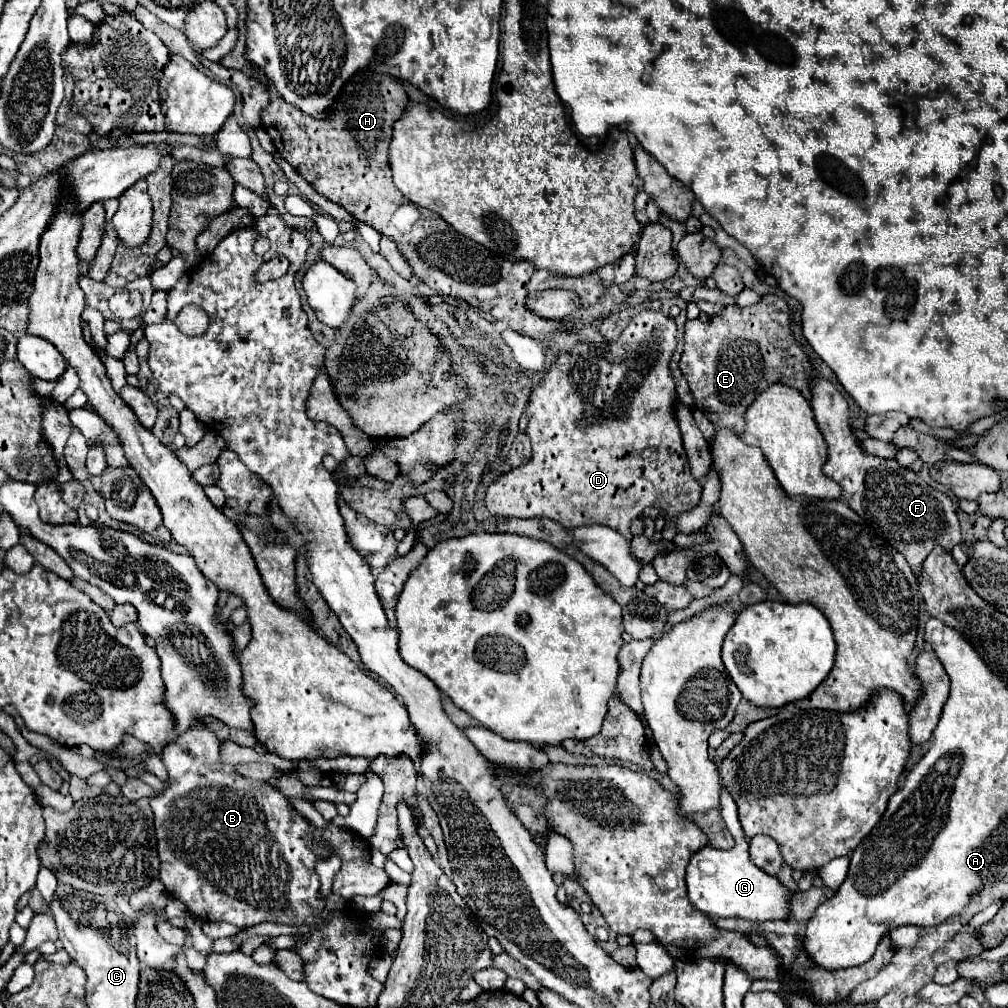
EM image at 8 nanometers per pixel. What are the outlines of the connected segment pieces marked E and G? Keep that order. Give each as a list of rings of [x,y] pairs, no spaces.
[[[763,295],[755,305],[737,309],[735,305],[729,305],[723,309],[721,315],[709,319],[709,321],[687,321],[685,323],[685,345],[679,359],[679,369],[683,377],[689,383],[689,391],[701,411],[707,413],[709,421],[717,427],[731,427],[735,433],[743,433],[745,429],[745,411],[753,403],[753,399],[771,387],[773,383],[783,383],[799,393],[803,393],[805,399],[811,399],[809,391],[809,377],[813,375],[813,367],[803,353],[803,349],[793,339],[791,327],[789,327],[789,309],[787,303],[777,295]]]
[[[737,841],[733,849],[721,851],[721,849],[713,849],[709,845],[701,847],[697,853],[693,853],[693,857],[689,859],[687,865],[687,893],[689,893],[689,901],[695,909],[703,911],[707,917],[741,917],[741,919],[749,919],[749,921],[769,921],[769,919],[785,919],[785,915],[789,915],[789,897],[793,893],[789,893],[775,877],[769,877],[767,873],[761,873],[761,869],[757,869],[751,861],[749,861],[749,853],[747,853],[747,841]]]

